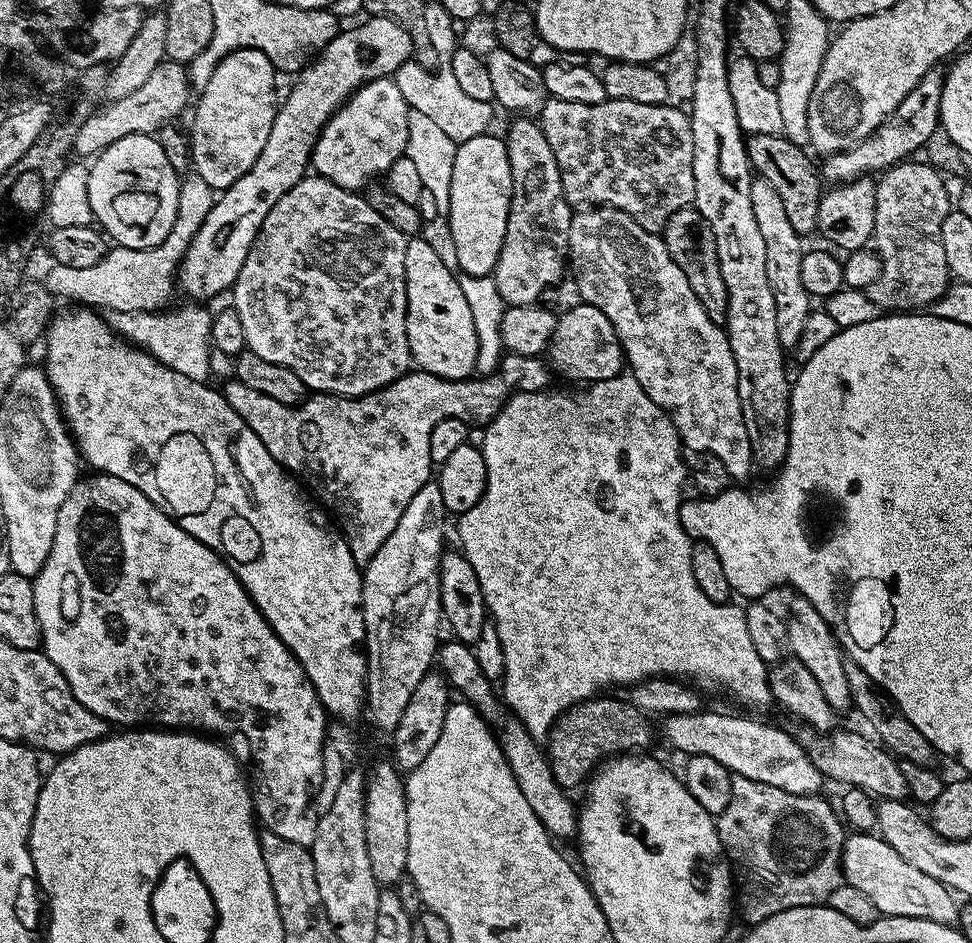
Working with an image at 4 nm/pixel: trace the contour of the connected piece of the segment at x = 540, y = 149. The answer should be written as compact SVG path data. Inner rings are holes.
M516 120L508 128L508 136L504 140L508 151L508 165L512 179L512 197L506 222L506 234L498 254L498 262L494 273L496 292L505 301L505 305L526 306L541 303L544 295L566 276L566 252L568 227L574 215L573 205L569 204L562 190L560 168L554 158L554 150L550 150L550 142L546 142L546 134L539 123L532 120Z

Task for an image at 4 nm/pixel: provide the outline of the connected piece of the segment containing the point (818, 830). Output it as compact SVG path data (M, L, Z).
M733 775L732 785L730 786L730 800L726 802L726 808L722 810L722 814L716 820L716 833L720 839L723 855L730 865L730 875L734 881L734 908L738 916L745 920L745 925L761 924L763 920L778 914L782 910L805 908L811 904L819 905L842 882L842 869L840 867L840 850L842 847L840 826L842 827L842 824L837 813L835 811L832 813L831 806L826 801L819 800L820 798L816 794L810 796L790 794L790 790L778 790L778 786L766 786L766 782L754 782L750 778Z

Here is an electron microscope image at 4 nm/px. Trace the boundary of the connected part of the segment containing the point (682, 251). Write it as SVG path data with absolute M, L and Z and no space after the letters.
M692 206L670 214L662 233L662 239L674 266L678 266L678 270L682 270L686 282L690 282L690 290L694 290L700 305L708 311L712 321L723 325L727 319L728 308L726 284L720 277L714 234L708 223L702 218L702 214Z

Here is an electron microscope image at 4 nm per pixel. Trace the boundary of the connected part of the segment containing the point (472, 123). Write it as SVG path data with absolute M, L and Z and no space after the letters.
M409 62L398 66L394 79L409 109L427 114L450 139L457 142L469 140L475 136L485 135L489 131L488 123L492 120L493 105L489 102L478 102L478 98L467 96L458 87L458 82L446 66L433 70L423 64Z

